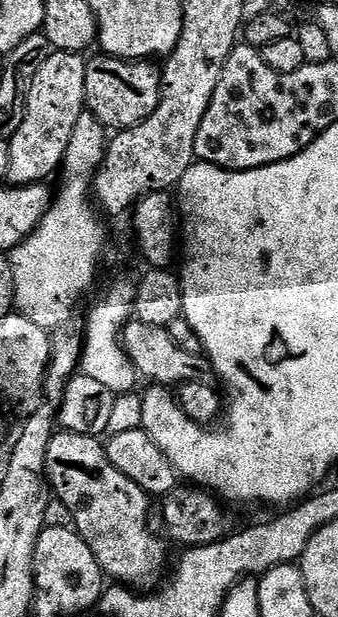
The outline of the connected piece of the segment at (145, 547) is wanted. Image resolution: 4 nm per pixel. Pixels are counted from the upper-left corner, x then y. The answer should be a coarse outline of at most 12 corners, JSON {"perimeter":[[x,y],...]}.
{"perimeter":[[60,430],[46,477],[104,576],[164,578],[149,496],[96,436]]}

